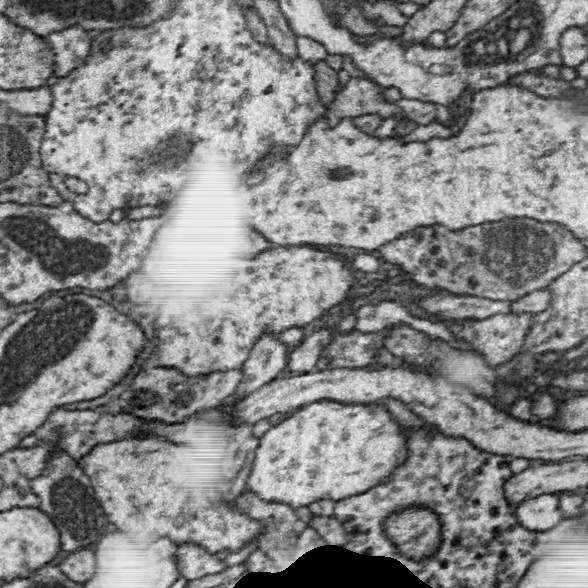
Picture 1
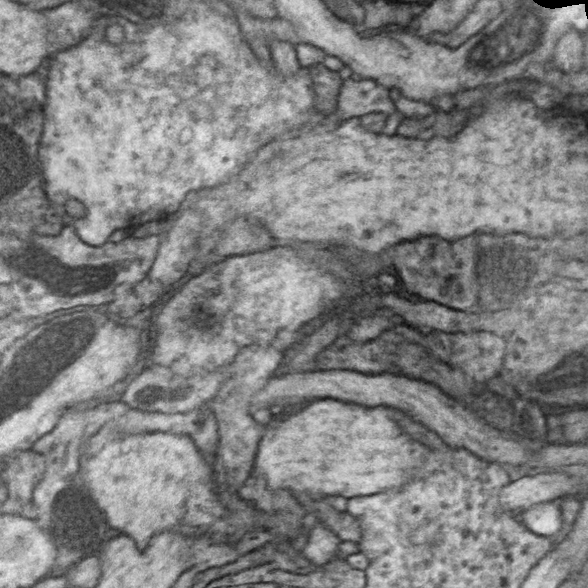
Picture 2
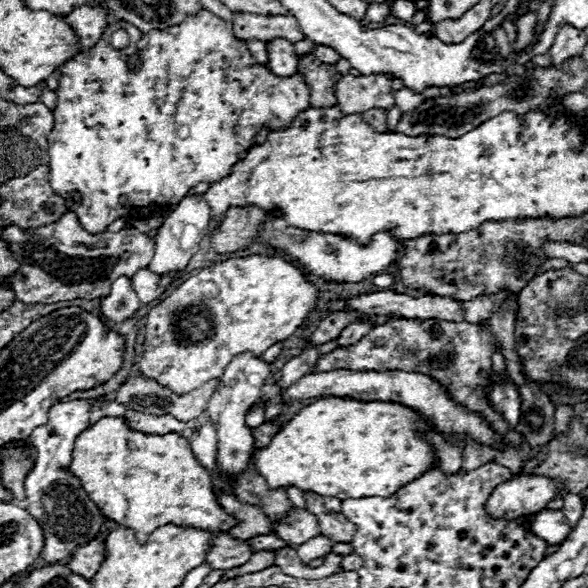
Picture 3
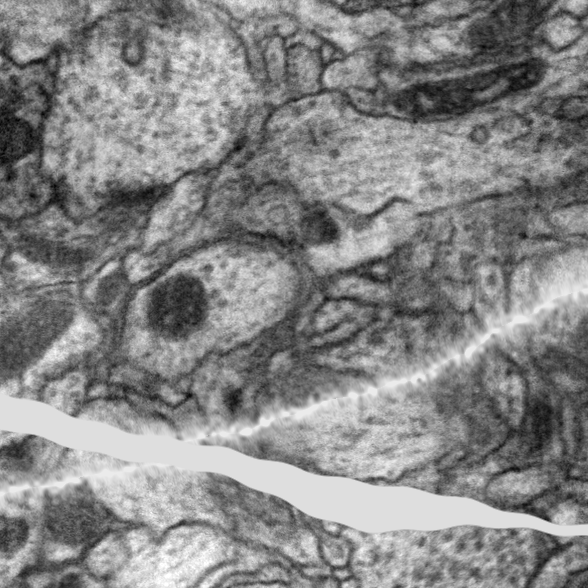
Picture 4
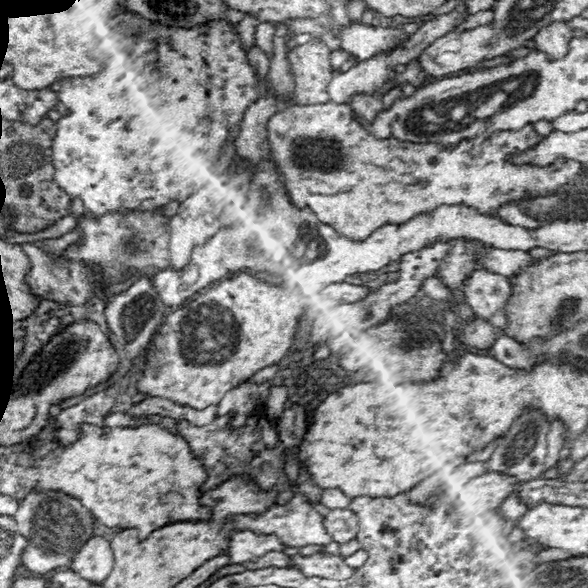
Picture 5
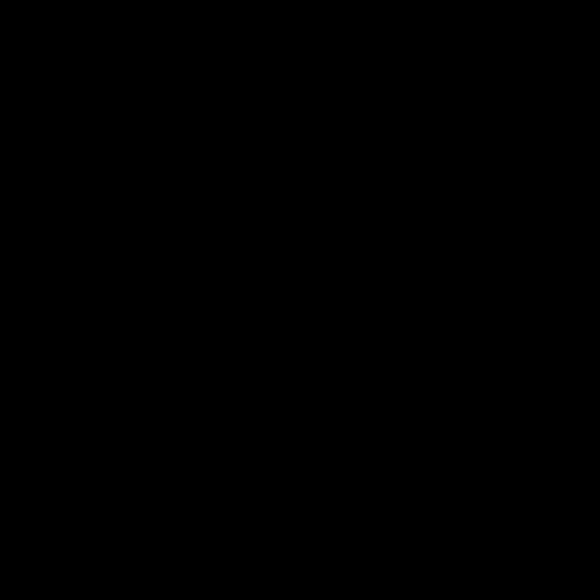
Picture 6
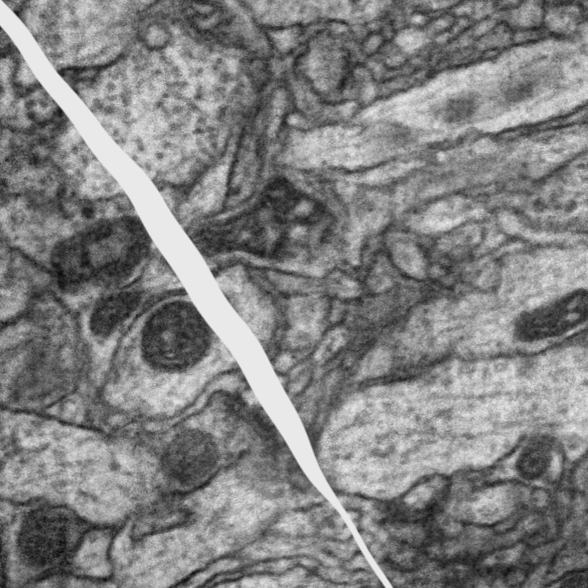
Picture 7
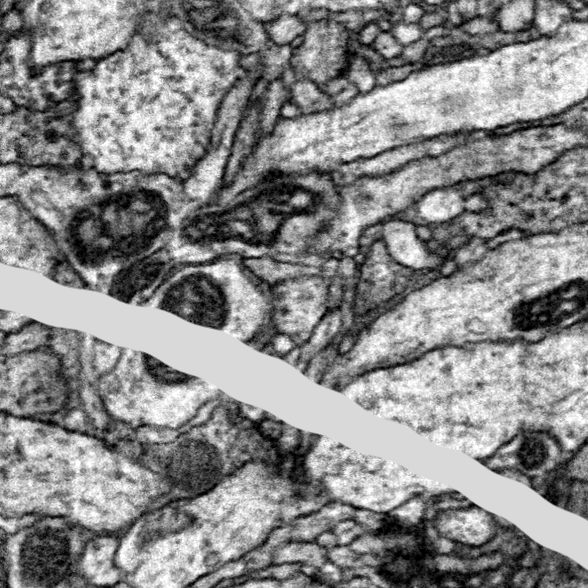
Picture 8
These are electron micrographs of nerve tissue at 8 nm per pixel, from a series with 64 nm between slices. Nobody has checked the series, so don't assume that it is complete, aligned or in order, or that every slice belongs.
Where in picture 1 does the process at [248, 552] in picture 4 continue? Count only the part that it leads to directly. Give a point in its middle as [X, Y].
[193, 562]

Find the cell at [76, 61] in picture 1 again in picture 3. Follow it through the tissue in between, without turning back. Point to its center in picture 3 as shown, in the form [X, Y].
[90, 22]

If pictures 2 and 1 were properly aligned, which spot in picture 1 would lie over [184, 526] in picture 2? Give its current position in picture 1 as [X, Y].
[181, 531]

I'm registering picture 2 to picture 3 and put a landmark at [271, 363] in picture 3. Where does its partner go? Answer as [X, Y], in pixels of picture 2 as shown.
[278, 357]

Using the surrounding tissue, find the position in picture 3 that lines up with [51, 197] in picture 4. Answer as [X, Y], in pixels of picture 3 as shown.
[66, 208]

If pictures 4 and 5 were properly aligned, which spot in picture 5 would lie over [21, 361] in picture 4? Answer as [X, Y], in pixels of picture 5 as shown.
[38, 391]

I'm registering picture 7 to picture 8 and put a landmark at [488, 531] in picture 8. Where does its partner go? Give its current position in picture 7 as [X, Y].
[502, 509]

